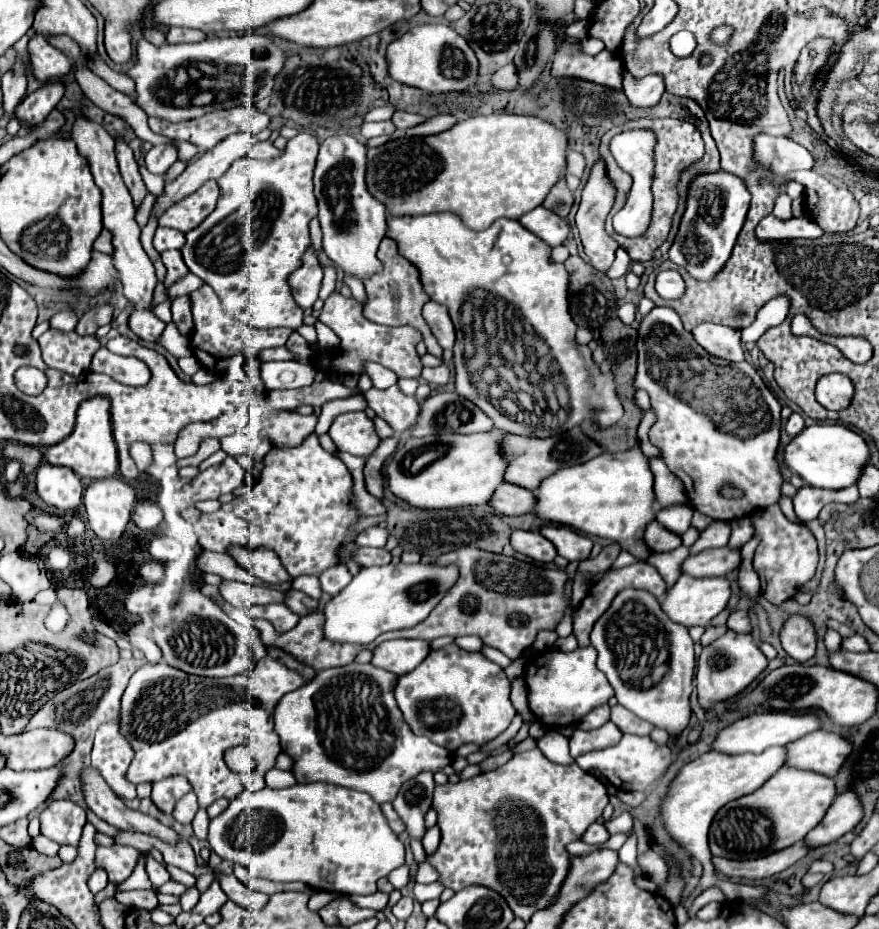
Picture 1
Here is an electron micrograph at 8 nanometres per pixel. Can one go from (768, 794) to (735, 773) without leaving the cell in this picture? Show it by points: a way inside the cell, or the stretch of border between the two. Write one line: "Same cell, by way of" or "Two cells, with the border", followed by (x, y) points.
Two cells, with the border (711, 852), (709, 847), (709, 829), (718, 810), (732, 800), (737, 800), (742, 796), (746, 796), (746, 794), (755, 792), (786, 765)

